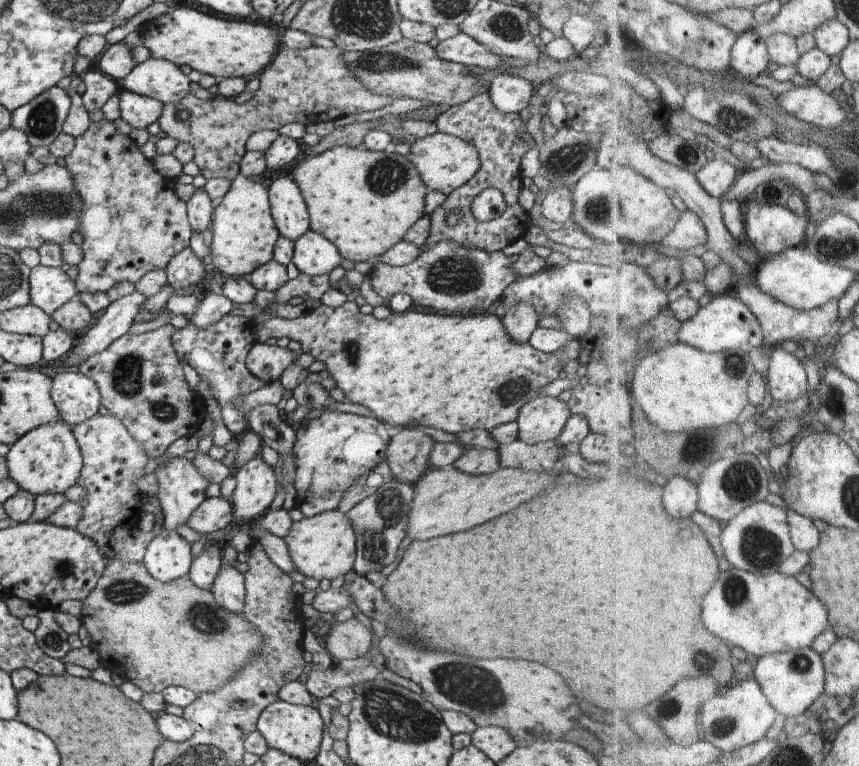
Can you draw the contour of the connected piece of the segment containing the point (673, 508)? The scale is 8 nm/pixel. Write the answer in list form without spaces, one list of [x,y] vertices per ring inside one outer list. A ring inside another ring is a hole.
[[[676,475],[667,483],[665,505],[675,517],[692,517],[701,510],[700,501],[700,487],[690,477]]]

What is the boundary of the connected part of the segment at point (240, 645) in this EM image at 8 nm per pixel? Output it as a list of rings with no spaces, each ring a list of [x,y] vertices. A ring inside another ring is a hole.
[[[108,561],[98,584],[83,600],[80,617],[91,636],[92,648],[102,656],[103,666],[132,682],[144,693],[161,693],[170,685],[186,687],[199,695],[214,692],[253,661],[263,646],[264,634],[255,624],[246,620],[242,612],[233,613],[222,608],[210,589],[198,588],[188,576],[160,582],[148,572],[143,561]],[[118,642],[126,642],[128,650],[122,656],[124,660],[114,662],[114,658],[120,658],[116,654]]]

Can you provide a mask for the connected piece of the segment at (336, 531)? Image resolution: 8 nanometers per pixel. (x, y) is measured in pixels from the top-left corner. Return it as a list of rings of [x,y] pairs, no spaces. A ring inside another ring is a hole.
[[[338,508],[294,521],[283,539],[294,568],[302,577],[331,581],[352,572],[357,555],[355,532],[348,515]]]

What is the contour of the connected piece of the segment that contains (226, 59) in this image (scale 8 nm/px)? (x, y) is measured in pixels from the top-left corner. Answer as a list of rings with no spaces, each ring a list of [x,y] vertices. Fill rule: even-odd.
[[[190,7],[173,9],[152,20],[145,25],[142,35],[146,37],[143,46],[151,52],[152,57],[172,61],[178,66],[188,64],[194,70],[203,74],[211,74],[220,80],[226,77],[242,77],[249,80],[259,76],[260,72],[282,50],[278,34],[266,24],[246,22],[246,20],[226,20],[226,18],[218,18],[218,16],[212,16],[212,14]]]

